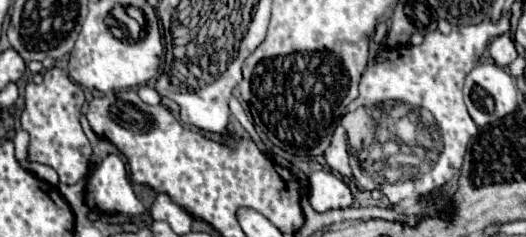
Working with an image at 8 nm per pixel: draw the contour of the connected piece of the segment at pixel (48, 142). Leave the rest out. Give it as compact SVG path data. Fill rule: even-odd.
M52 67L44 73L40 85L26 85L26 107L22 113L22 129L30 135L28 161L50 165L58 175L60 183L76 185L88 171L92 147L80 127L80 107L84 105L84 91L76 85L66 71Z

